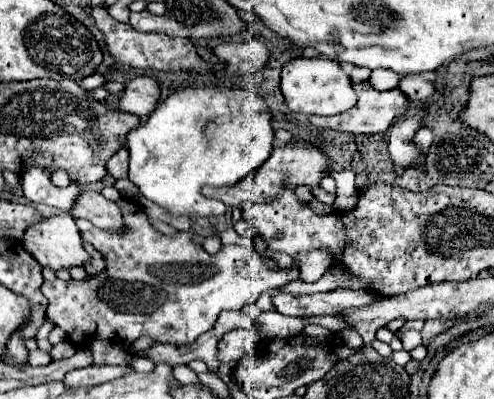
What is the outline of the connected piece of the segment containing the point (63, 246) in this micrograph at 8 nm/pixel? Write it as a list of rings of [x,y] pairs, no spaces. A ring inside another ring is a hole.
[[[71,213],[45,217],[39,223],[31,225],[25,231],[23,247],[43,267],[51,267],[55,271],[61,267],[69,269],[73,265],[83,265],[85,261],[89,261]]]

